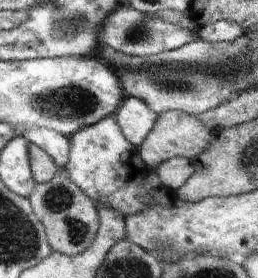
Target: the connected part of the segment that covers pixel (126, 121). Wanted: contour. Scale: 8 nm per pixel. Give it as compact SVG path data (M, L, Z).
M126 96L114 117L123 136L138 148L153 128L158 114L139 98Z

